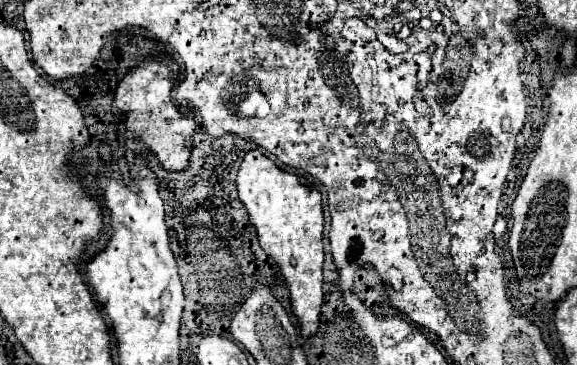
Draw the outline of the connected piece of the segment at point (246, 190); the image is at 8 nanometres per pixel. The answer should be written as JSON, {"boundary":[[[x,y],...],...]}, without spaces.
{"boundary":[[[259,150],[247,152],[237,172],[237,192],[243,202],[249,224],[255,226],[257,238],[265,254],[279,266],[279,274],[289,290],[291,310],[299,320],[301,336],[311,338],[319,328],[323,304],[323,208],[317,188],[307,188],[297,174],[283,172]]]}

